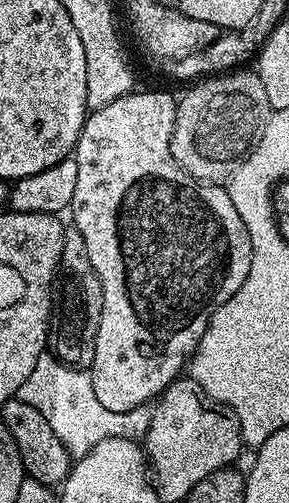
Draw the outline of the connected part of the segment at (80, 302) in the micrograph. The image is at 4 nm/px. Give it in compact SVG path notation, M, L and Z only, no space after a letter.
M70 226L64 231L58 266L60 271L50 301L48 348L61 364L86 370L96 354L96 334L100 330L102 313L102 287L88 258L88 246L84 246L84 238L80 238L80 230L76 227Z

